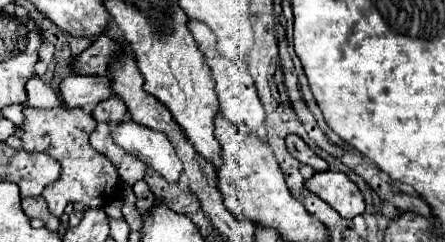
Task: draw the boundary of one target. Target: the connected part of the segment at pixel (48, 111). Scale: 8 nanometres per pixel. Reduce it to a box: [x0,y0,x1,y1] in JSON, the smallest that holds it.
[22,108,120,216]

